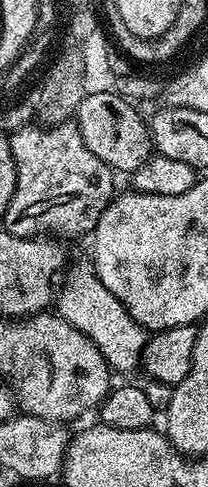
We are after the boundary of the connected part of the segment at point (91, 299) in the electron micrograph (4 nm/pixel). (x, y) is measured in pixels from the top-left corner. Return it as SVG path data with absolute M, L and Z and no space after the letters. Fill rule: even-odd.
M92 268L71 269L64 274L65 282L64 277L60 282L59 296L55 301L56 312L67 323L71 323L71 327L83 331L83 335L87 335L95 347L99 347L109 362L110 370L117 372L118 369L121 373L129 373L133 368L136 370L141 363L141 352L145 349L147 331L135 323L127 307L123 307L123 303L119 303L119 299L115 299L107 287L103 287Z

